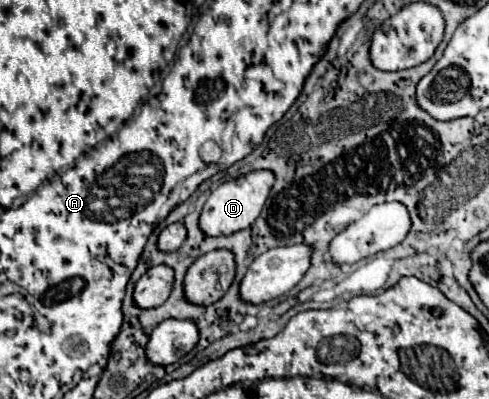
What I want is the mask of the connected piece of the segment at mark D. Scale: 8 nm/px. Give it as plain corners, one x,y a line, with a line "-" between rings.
256,170
236,180
220,184
204,204
204,210
200,214
200,228
208,236
226,236
226,234
234,234
238,230
248,228
260,216
260,210
272,186
274,186
274,172
270,170

